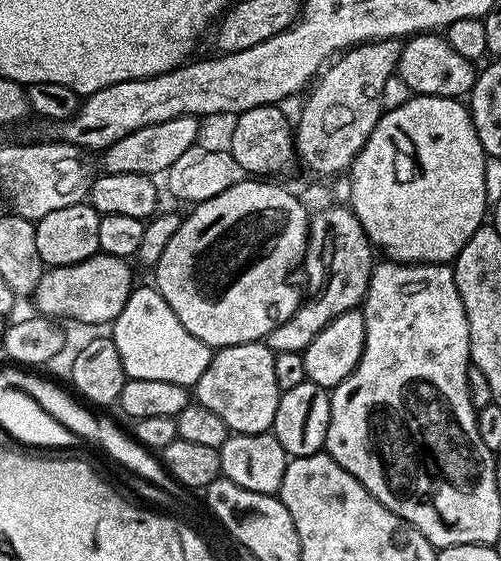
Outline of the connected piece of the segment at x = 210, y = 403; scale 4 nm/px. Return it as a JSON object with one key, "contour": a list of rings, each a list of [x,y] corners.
{"contour":[[[264,342],[240,343],[230,347],[214,350],[211,365],[207,365],[207,373],[199,377],[195,388],[196,402],[202,403],[215,417],[219,417],[229,426],[230,432],[238,435],[247,433],[263,433],[269,431],[275,421],[275,409],[279,409],[282,391],[275,385],[274,351],[265,346]]]}

